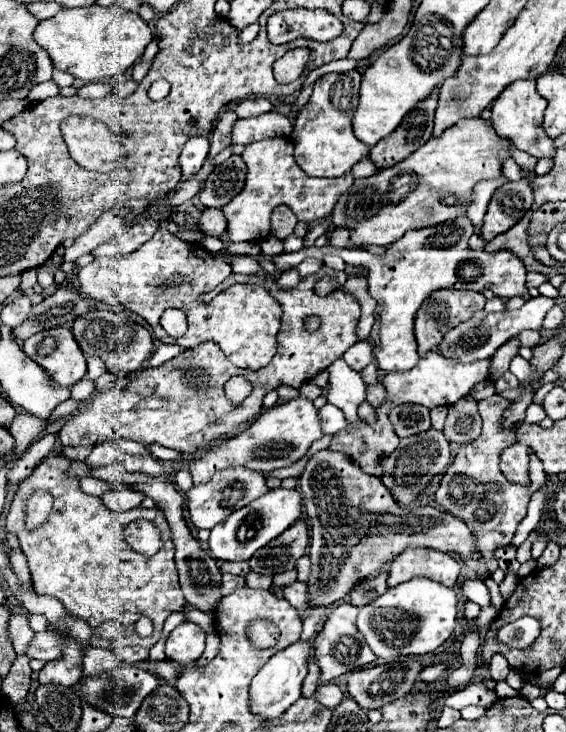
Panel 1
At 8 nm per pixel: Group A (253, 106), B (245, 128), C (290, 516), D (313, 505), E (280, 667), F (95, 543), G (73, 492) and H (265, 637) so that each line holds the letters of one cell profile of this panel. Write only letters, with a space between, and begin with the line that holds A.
A
B
C
D
E
F G
H

